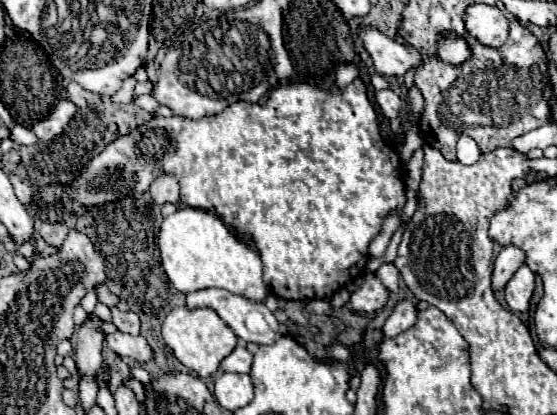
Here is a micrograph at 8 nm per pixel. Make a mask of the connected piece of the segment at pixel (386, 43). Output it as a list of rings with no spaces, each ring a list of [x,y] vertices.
[[[359,25],[357,31],[365,51],[371,55],[375,71],[383,77],[403,77],[407,69],[421,63],[419,51],[415,47],[399,45],[395,39],[387,37],[383,31],[371,25]]]

